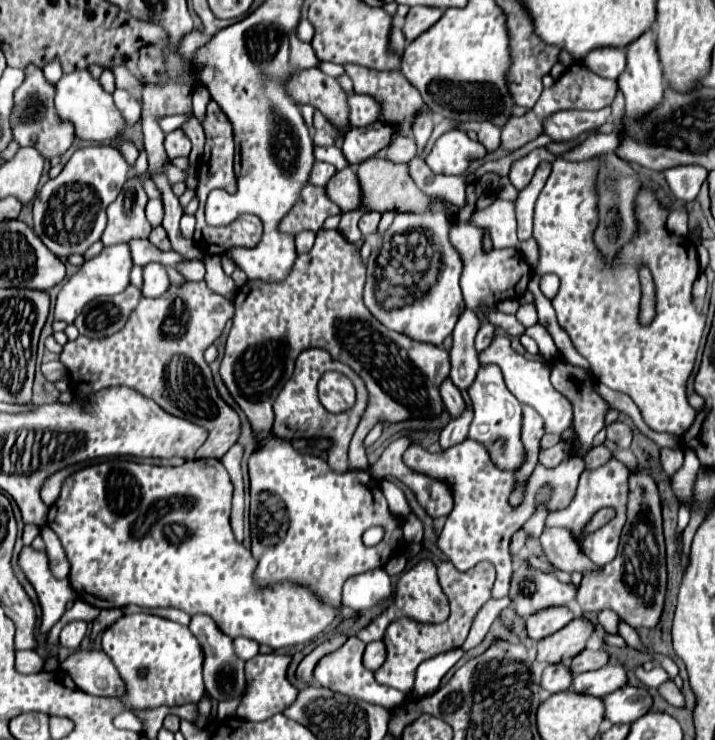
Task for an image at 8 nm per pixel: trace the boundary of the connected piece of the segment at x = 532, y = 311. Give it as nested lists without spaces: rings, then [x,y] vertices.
[[[524,304],[522,308],[518,308],[516,318],[518,318],[524,326],[534,326],[534,324],[538,322],[538,314],[536,314],[536,308],[534,308],[532,304]]]

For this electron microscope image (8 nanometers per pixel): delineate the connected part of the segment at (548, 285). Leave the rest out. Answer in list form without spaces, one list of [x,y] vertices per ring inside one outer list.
[[[546,274],[540,278],[540,290],[546,298],[554,298],[560,286],[560,279],[555,274]]]

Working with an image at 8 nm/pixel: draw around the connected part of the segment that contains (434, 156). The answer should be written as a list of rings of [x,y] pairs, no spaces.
[[[452,130],[442,134],[430,154],[426,156],[426,164],[436,174],[456,174],[462,176],[472,160],[480,160],[486,156],[486,148],[470,140],[464,130]]]

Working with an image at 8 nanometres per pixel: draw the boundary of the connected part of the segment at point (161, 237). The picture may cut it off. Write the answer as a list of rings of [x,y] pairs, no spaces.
[[[156,226],[150,234],[150,242],[160,250],[170,250],[170,240],[166,236],[166,230],[162,226]]]

